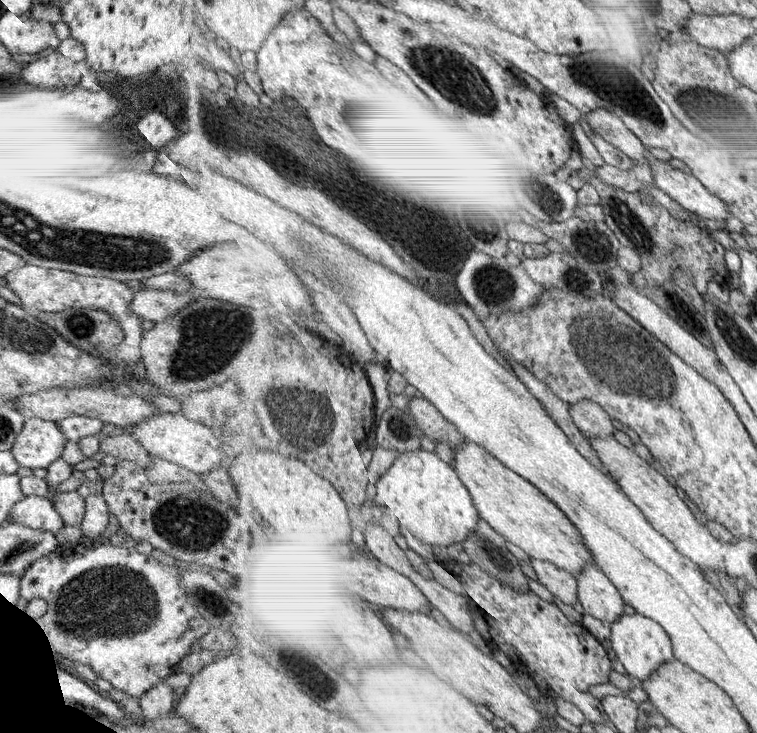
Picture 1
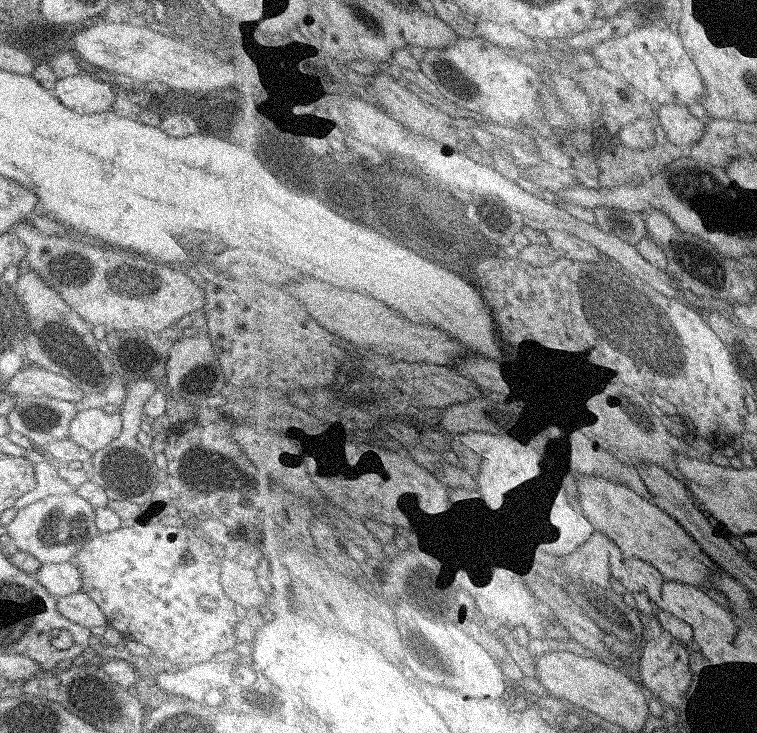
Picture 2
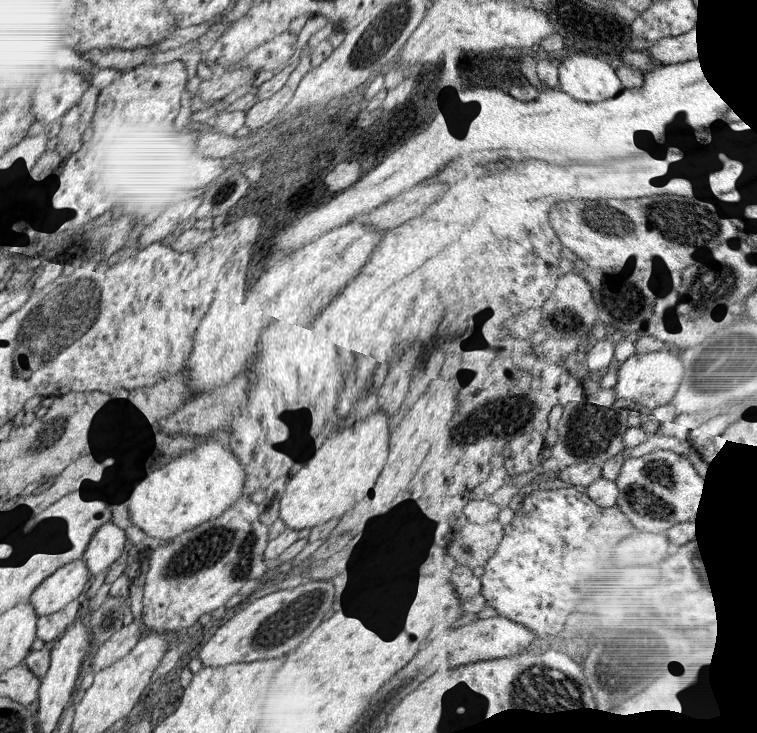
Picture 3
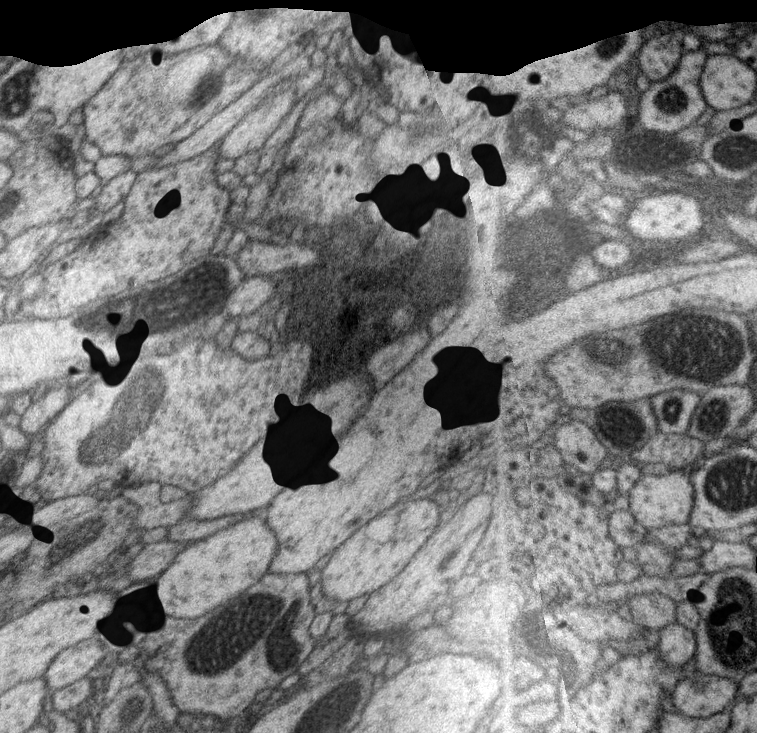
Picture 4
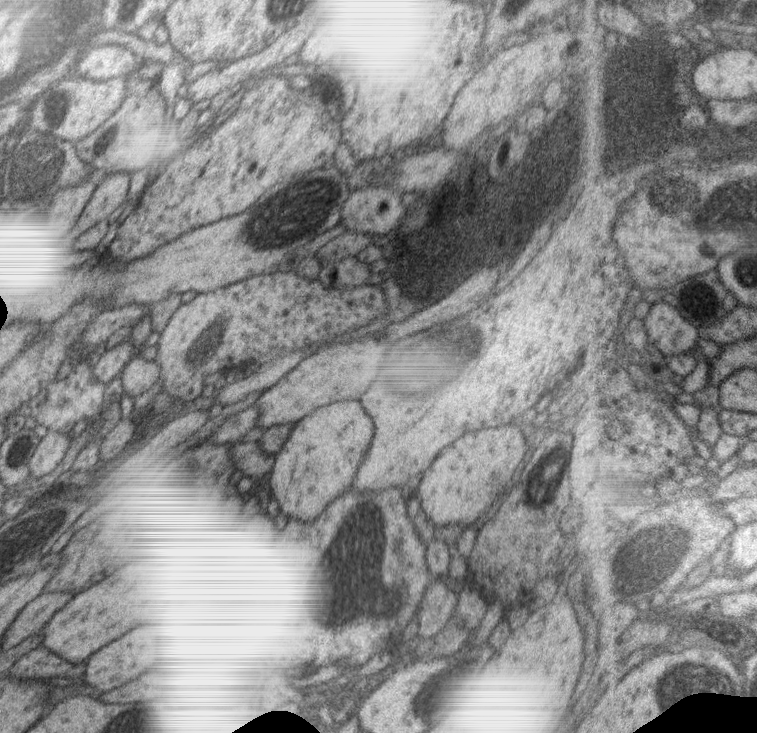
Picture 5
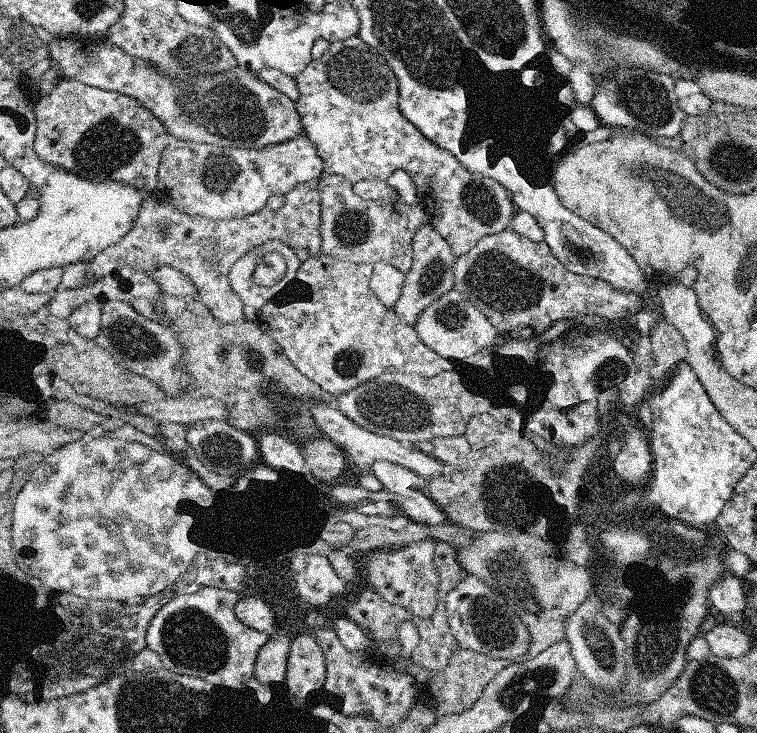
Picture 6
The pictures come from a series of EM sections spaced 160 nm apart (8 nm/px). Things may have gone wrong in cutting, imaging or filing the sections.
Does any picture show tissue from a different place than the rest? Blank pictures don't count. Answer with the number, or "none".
6

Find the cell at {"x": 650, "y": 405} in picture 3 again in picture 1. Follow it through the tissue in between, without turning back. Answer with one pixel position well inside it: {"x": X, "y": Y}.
{"x": 41, "y": 441}

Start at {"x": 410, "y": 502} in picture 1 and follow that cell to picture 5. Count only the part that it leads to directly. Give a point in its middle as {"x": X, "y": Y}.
{"x": 320, "y": 454}

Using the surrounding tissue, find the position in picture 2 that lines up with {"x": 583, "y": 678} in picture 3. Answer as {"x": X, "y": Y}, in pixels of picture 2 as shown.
{"x": 153, "y": 722}

